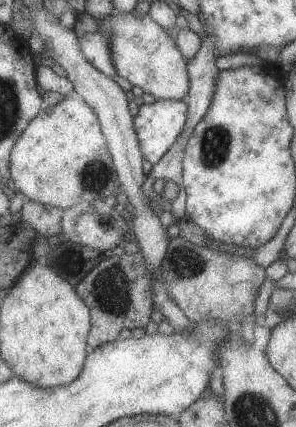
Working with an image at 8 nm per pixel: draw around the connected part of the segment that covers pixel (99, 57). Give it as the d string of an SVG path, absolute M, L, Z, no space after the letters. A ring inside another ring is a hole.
M85 33L78 38L78 41L81 52L97 70L112 79L118 74L111 58L110 43L106 33Z

